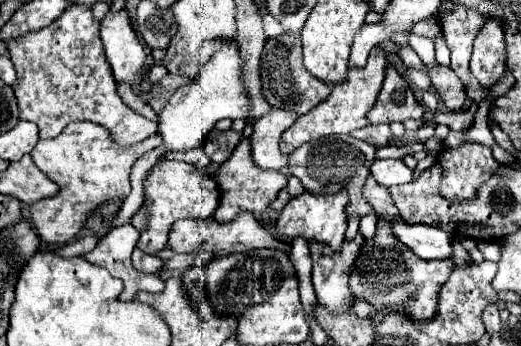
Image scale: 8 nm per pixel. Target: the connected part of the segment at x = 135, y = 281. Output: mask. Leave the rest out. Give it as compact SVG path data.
M132 224L114 228L108 236L100 238L96 248L86 254L86 260L106 268L114 278L124 282L124 290L118 300L128 302L138 290L144 292L162 292L164 280L158 274L142 274L132 266L130 254L136 248L140 232Z

